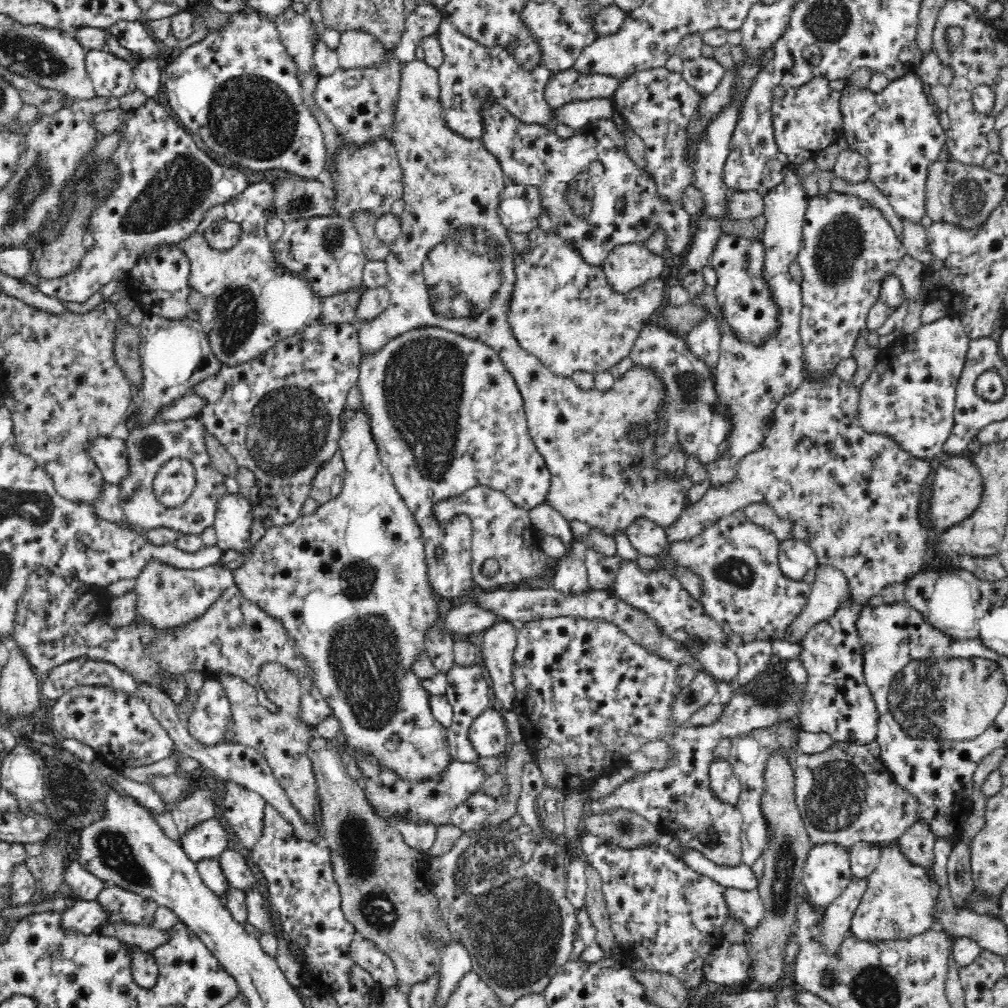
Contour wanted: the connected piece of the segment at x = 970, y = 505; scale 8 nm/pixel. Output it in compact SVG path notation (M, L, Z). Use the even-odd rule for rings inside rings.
M968 454L947 456L938 460L938 472L934 474L933 501L930 518L938 529L949 529L966 521L982 504L985 496L985 479Z

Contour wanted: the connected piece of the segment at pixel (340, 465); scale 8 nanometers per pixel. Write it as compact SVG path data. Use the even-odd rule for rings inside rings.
M340 446L334 451L334 454L323 462L315 472L314 478L310 481L309 498L326 503L340 494L345 476L344 457Z

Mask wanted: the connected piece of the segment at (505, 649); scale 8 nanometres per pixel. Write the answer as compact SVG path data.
M502 620L487 628L482 636L480 654L492 680L492 694L504 710L512 710L515 686L511 680L511 658L517 645L517 631L512 623Z

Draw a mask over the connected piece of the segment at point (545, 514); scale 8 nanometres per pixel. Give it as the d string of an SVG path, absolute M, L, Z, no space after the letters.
M546 503L533 506L529 510L529 517L532 524L544 534L554 535L566 543L566 553L569 548L569 540L572 538L570 522L562 514L551 508Z

